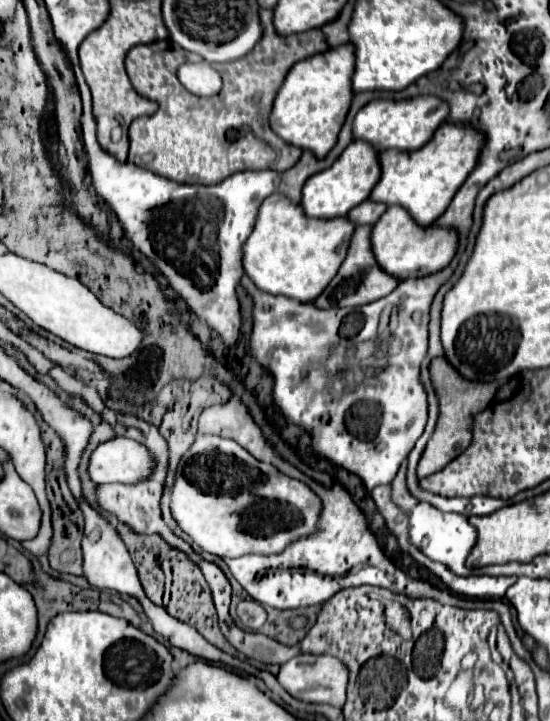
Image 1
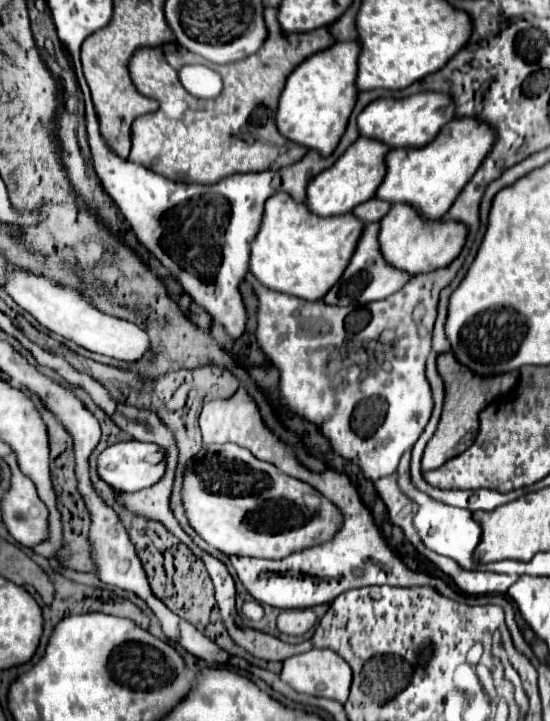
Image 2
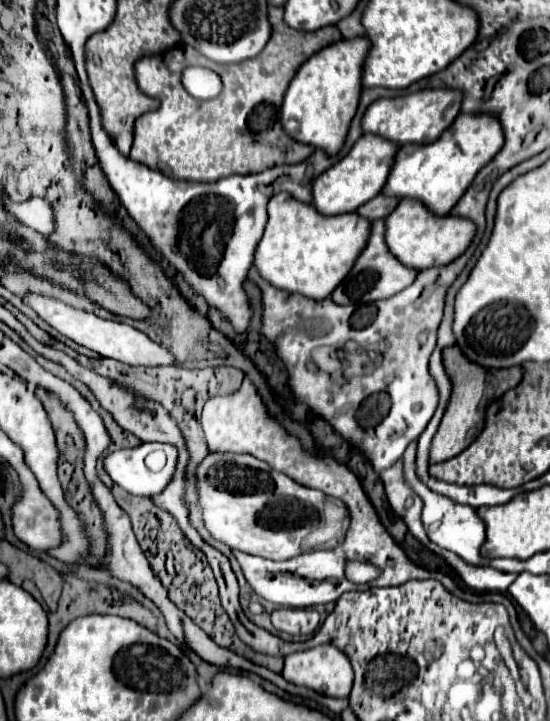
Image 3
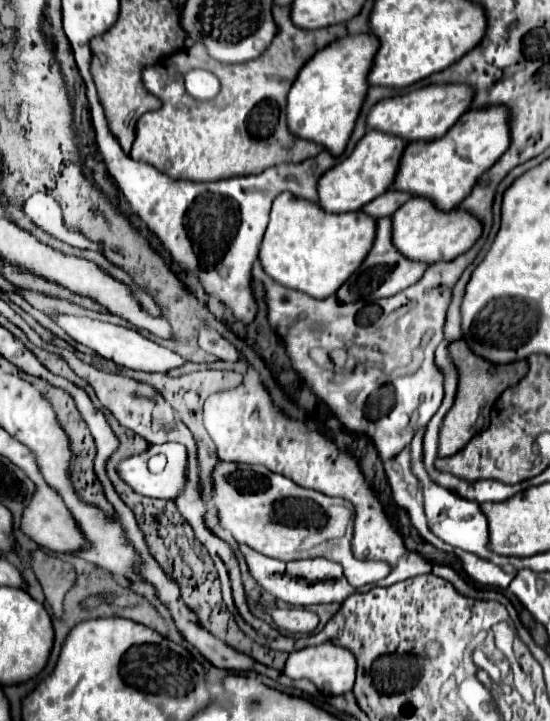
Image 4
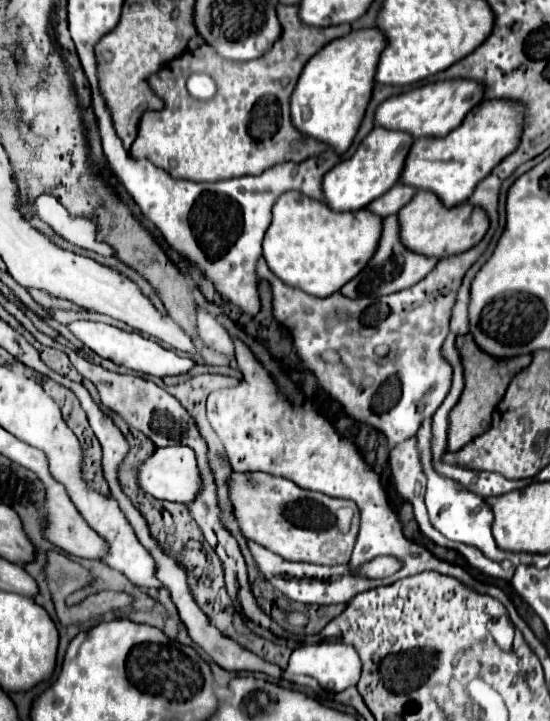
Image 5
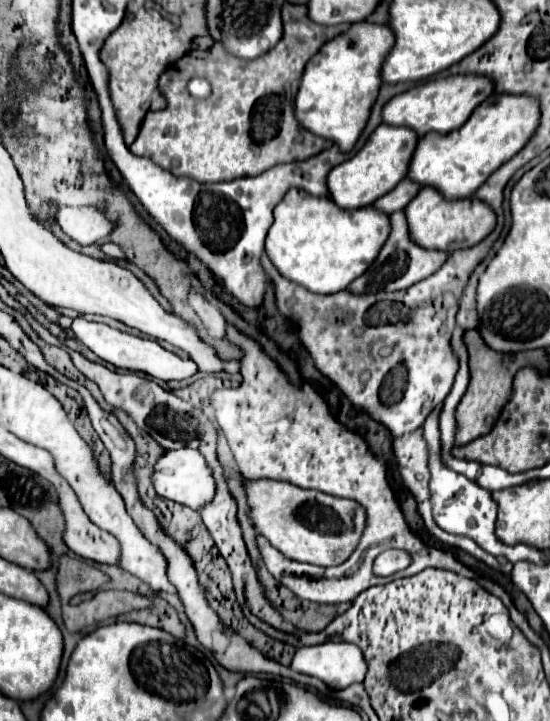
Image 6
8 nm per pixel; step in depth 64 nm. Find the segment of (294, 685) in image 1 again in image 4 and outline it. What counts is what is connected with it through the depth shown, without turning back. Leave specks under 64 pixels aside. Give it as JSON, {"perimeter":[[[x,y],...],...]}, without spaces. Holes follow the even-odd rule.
{"perimeter":[[[324,642],[320,646],[308,646],[302,650],[296,650],[288,656],[284,674],[298,680],[298,678],[308,678],[312,680],[320,692],[324,692],[326,696],[338,696],[344,692],[350,692],[354,686],[354,678],[356,678],[356,658],[352,656],[352,652],[348,648],[336,646],[332,642]]]}

